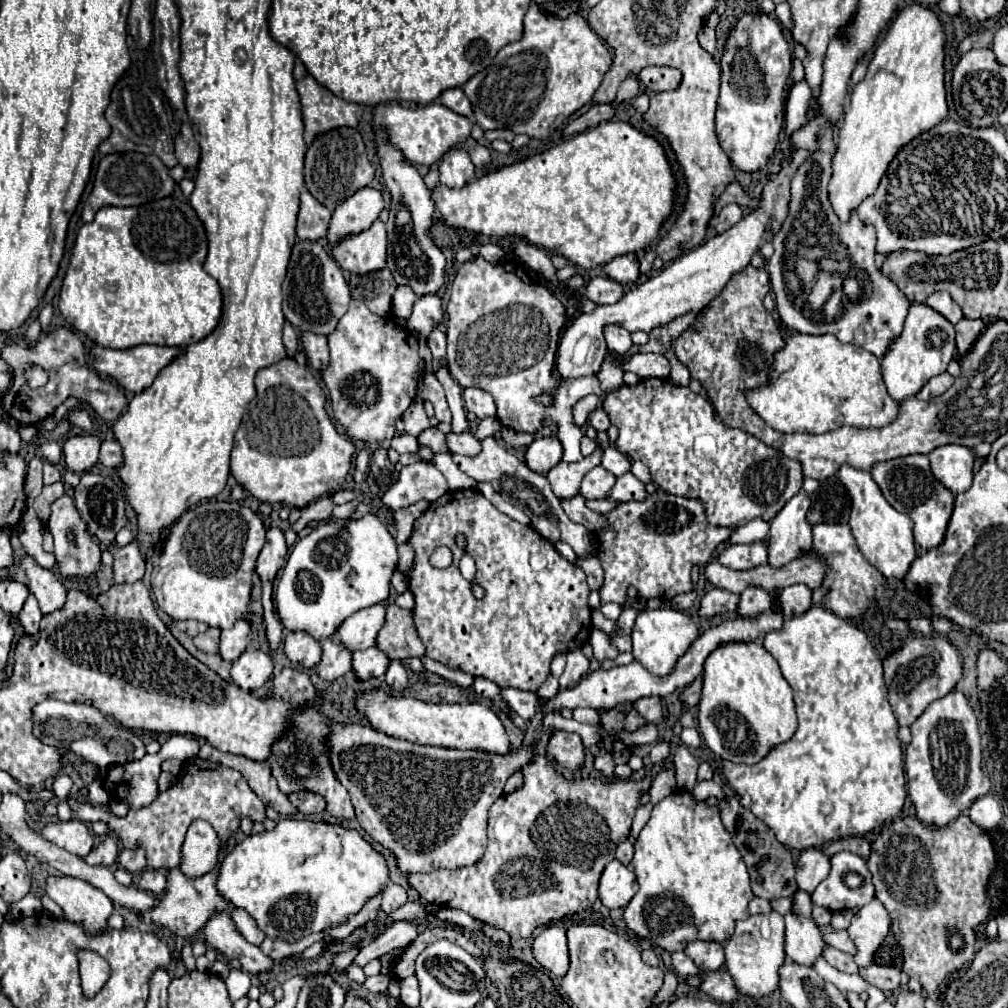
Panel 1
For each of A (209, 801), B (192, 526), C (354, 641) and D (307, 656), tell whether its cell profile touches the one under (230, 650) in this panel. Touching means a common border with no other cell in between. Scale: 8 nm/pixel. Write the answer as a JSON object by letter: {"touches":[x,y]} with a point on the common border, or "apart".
{"A":"apart","B":{"touches":[234,623]},"C":"apart","D":"apart"}

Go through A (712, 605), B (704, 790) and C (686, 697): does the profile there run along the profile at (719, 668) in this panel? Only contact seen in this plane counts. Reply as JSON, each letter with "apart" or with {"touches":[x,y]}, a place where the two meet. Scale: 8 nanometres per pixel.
{"A":"apart","B":"apart","C":{"touches":[700,691]}}

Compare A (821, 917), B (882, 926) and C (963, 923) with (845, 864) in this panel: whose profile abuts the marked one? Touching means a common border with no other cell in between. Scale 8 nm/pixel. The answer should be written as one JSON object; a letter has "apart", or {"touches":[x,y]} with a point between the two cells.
{"A":{"touches":[823,907]},"B":{"touches":[867,903]},"C":{"touches":[871,877]}}

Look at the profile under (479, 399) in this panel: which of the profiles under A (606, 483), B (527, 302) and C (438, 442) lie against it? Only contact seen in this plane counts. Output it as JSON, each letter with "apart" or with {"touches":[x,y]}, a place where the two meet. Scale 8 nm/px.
{"A":"apart","B":{"touches":[488,393]},"C":"apart"}

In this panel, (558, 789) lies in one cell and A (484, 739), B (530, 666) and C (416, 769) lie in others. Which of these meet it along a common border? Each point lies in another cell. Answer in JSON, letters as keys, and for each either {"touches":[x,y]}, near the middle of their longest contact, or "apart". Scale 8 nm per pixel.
{"A":"apart","B":"apart","C":{"touches":[473,863]}}

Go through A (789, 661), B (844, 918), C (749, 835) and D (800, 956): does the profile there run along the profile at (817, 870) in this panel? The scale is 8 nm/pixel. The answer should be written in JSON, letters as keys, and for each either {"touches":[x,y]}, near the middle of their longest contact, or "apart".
{"A":{"touches":[810,847]},"B":"apart","C":{"touches":[795,872]},"D":{"touches":[804,891]}}

